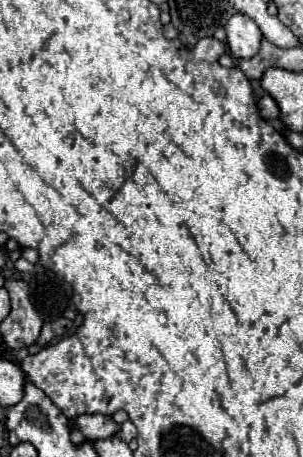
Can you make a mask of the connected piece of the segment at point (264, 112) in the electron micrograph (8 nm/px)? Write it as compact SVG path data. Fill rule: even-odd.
M265 94L261 100L259 100L259 114L263 116L263 118L271 118L271 120L277 120L279 116L281 116L281 112L279 112L279 106L277 106L277 102L275 102L275 98L273 96L269 96L269 94Z

